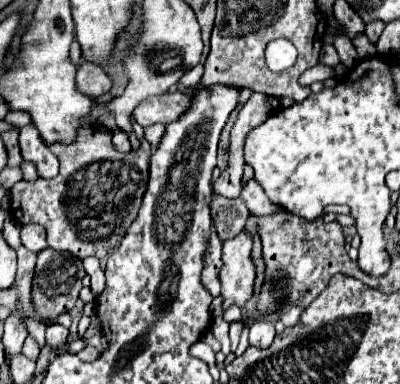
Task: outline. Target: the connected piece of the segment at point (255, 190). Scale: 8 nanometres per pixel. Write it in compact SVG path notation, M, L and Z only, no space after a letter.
M248 180L242 186L242 200L246 202L248 210L256 216L264 216L264 214L274 214L278 210L276 204L272 204L266 196L266 192L262 190L262 186L256 180Z

